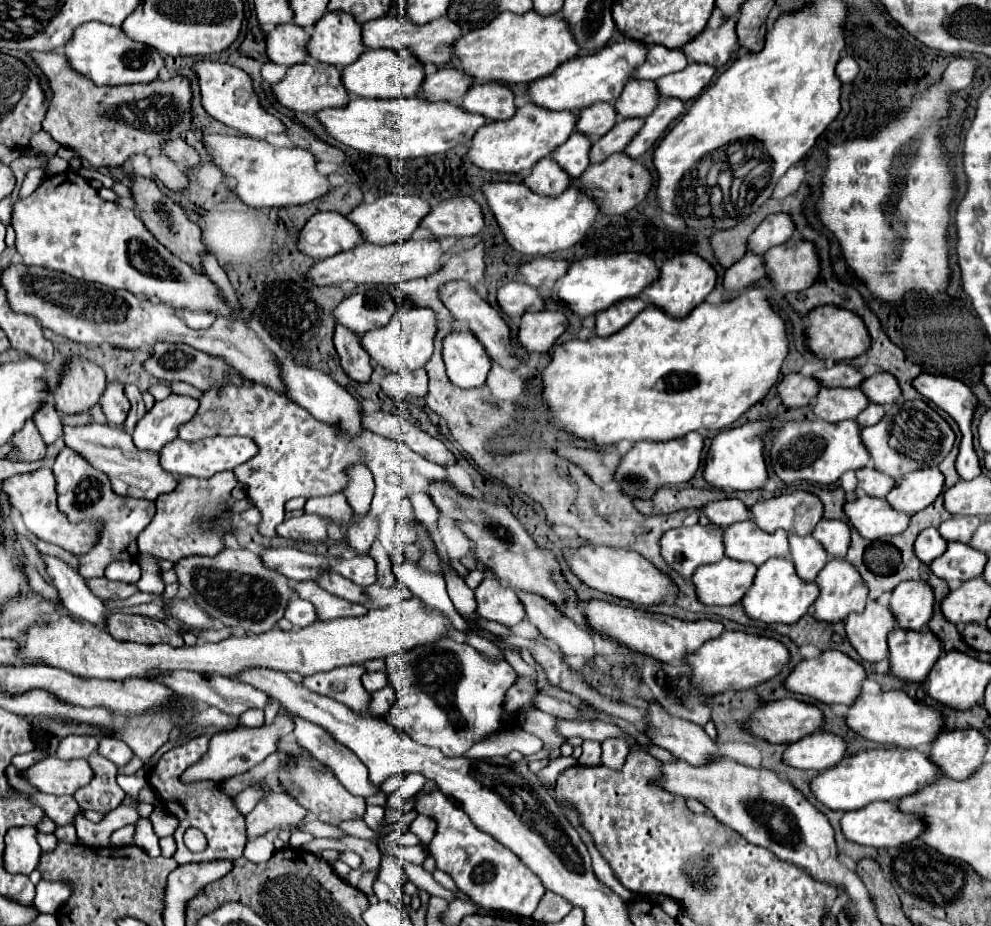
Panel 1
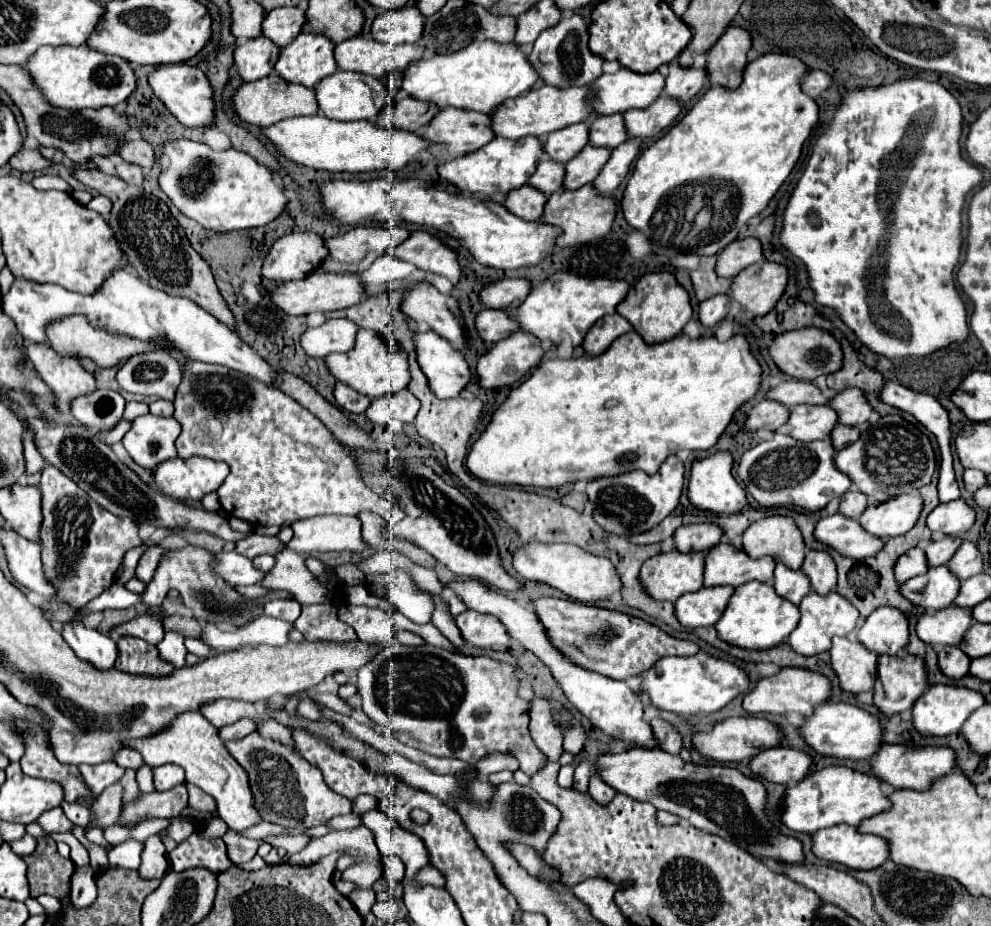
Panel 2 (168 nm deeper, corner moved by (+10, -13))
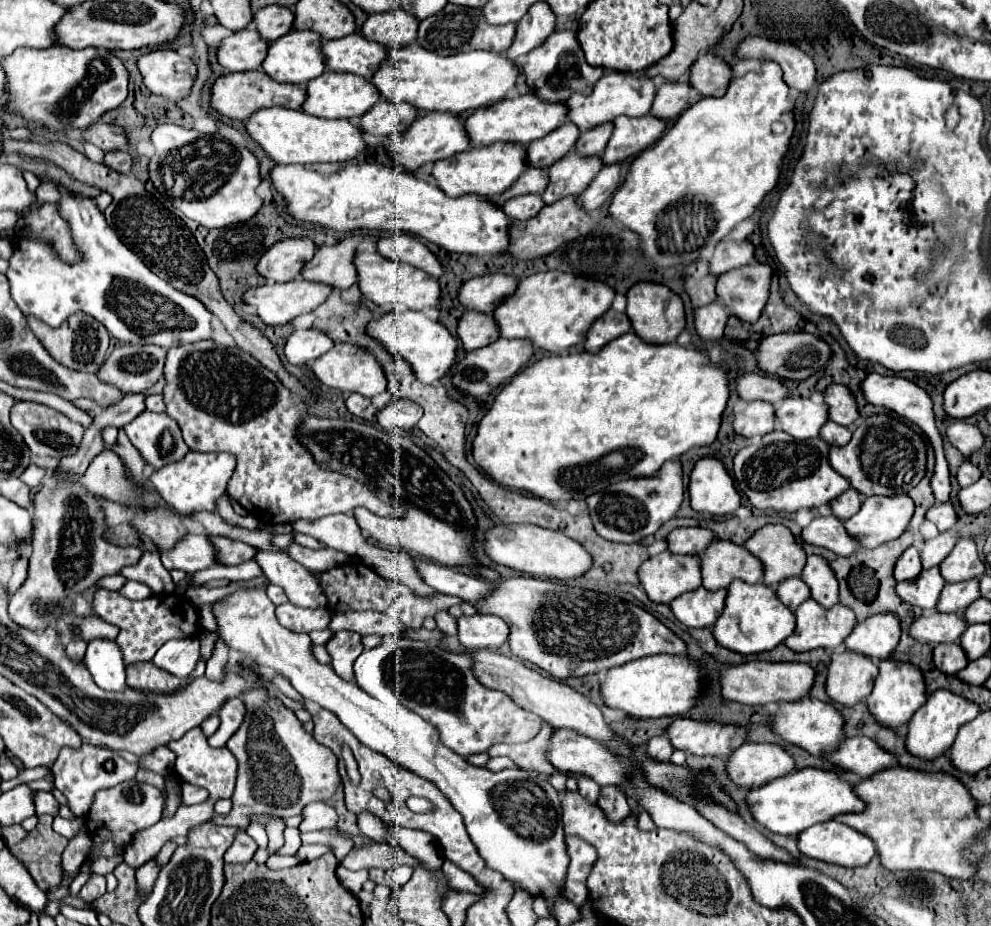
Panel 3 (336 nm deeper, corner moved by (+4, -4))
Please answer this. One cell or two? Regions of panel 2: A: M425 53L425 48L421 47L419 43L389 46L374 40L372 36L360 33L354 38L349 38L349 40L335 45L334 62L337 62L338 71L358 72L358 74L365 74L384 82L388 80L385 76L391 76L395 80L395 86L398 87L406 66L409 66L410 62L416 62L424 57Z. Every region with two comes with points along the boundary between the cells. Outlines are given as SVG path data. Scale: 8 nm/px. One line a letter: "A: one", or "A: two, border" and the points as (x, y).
A: one

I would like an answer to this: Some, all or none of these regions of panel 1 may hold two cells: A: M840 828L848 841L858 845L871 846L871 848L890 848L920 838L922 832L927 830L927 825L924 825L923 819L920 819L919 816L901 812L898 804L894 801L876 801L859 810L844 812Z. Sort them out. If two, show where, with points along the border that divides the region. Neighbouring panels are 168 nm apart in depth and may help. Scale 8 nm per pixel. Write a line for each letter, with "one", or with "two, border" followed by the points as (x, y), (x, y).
A: one

